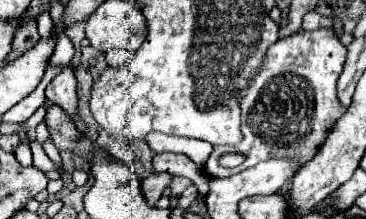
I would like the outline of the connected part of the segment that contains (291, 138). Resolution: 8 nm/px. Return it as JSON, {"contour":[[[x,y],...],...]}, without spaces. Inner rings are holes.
{"contour":[[[319,28],[315,32],[299,30],[287,38],[281,38],[271,46],[267,62],[259,72],[259,78],[251,82],[247,94],[243,94],[243,142],[227,150],[227,146],[213,148],[203,172],[215,178],[235,174],[239,168],[251,168],[267,158],[303,158],[303,164],[315,156],[325,142],[331,126],[341,118],[337,100],[337,78],[343,72],[347,58],[347,46],[337,38],[331,28]],[[223,154],[243,154],[245,162],[237,168],[223,168],[219,164]]]}

